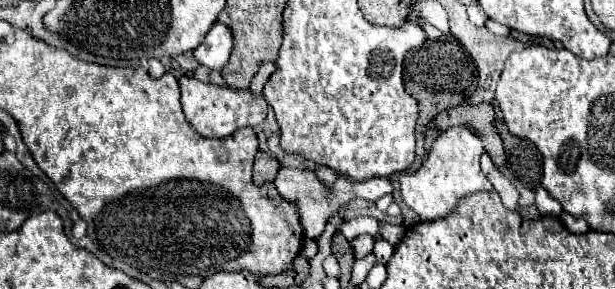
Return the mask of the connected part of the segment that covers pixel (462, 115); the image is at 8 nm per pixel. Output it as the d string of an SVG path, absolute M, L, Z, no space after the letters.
M461 104L439 112L439 116L433 120L433 126L437 130L447 130L457 124L467 126L471 132L479 134L485 144L485 152L491 156L495 166L501 166L505 162L503 142L495 128L495 110L491 104Z

